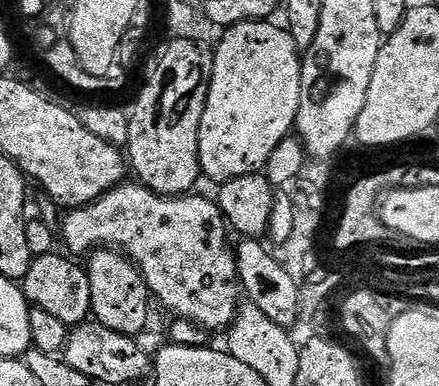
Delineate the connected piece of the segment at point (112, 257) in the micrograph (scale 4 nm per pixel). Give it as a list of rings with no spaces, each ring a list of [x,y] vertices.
[[[99,248],[89,255],[84,269],[92,288],[93,317],[101,326],[108,327],[114,334],[138,336],[150,318],[152,295],[137,266],[125,254],[113,248]]]

